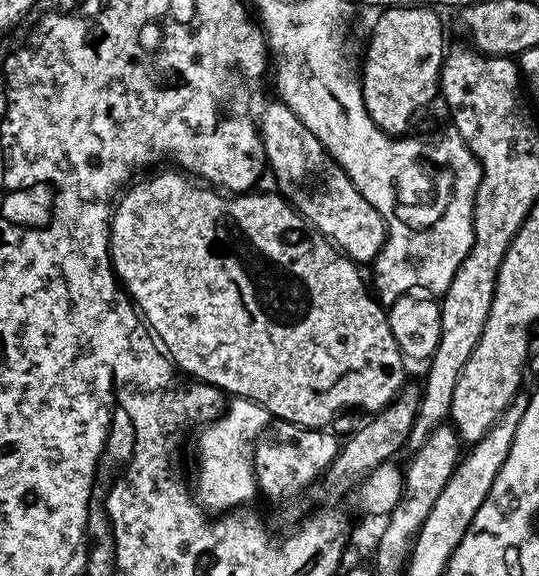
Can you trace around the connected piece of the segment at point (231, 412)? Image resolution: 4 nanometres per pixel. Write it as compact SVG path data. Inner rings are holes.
M238 396L229 399L224 411L221 412L215 420L203 425L203 427L199 429L200 437L198 437L196 440L196 488L194 484L194 495L201 508L212 514L224 514L229 510L236 510L241 506L247 505L244 504L247 502L247 500L252 500L255 498L255 496L258 496L258 485L256 482L256 441L260 439L260 435L262 435L262 433L264 433L264 431L268 428L269 423L270 417L268 415L268 411L264 409L261 404Z

